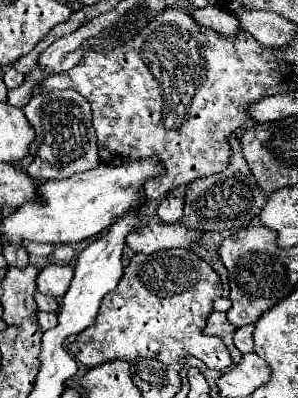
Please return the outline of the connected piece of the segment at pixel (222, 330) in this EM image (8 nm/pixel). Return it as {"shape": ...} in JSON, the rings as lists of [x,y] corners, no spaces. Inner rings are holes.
{"shape":[[[210,313],[208,323],[206,323],[206,327],[202,329],[204,335],[219,335],[220,337],[224,337],[224,345],[228,347],[228,351],[230,351],[230,355],[232,355],[232,363],[238,363],[238,361],[242,359],[242,353],[240,353],[240,351],[234,347],[234,343],[232,343],[234,331],[236,331],[236,329],[228,323],[226,313]]]}

